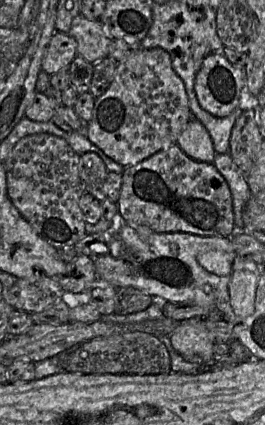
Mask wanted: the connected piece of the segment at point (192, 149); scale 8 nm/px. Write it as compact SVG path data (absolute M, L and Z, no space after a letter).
M192 118L179 135L177 144L183 152L198 162L213 163L216 152L206 127Z

